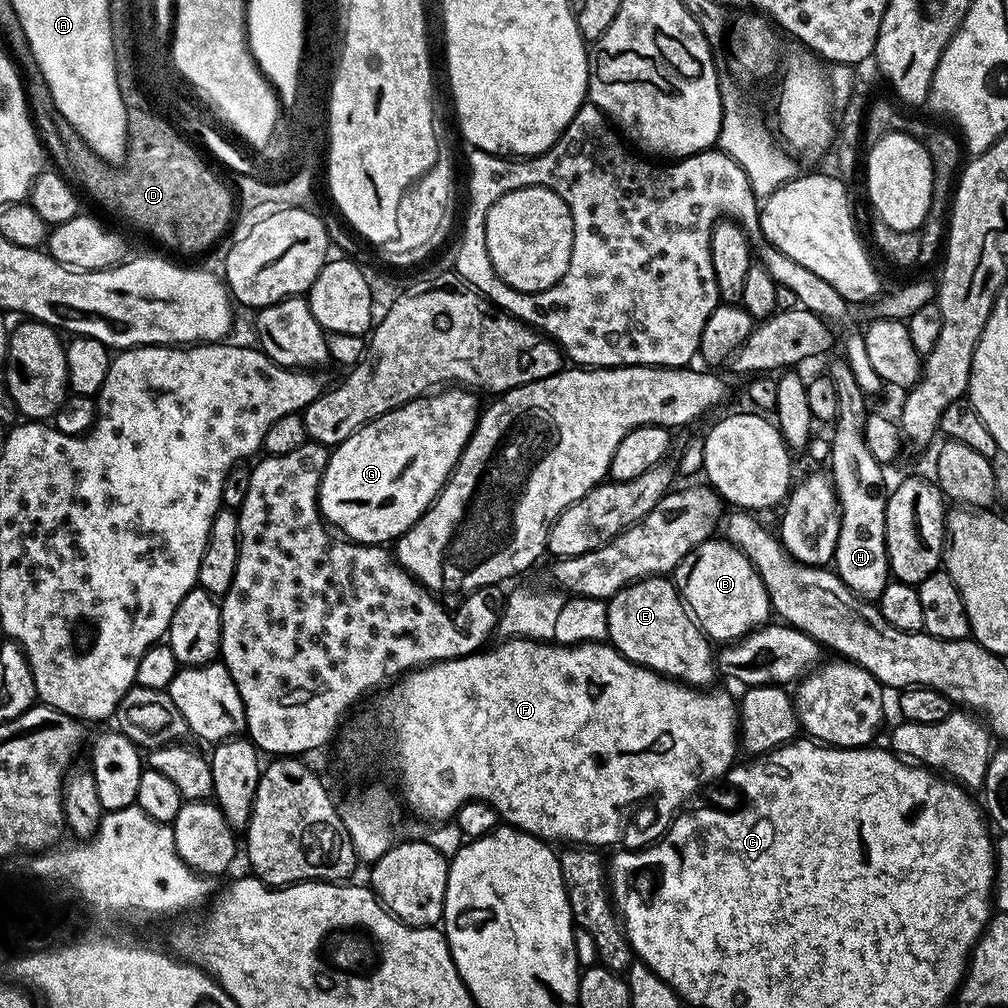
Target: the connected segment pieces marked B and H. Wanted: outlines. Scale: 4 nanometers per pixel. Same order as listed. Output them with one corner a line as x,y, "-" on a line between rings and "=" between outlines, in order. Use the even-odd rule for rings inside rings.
709,538
702,541
698,546
694,546
694,550
690,550
686,554
686,558
682,558
682,562
676,568
674,583
680,591
680,596
684,599
684,605
692,613
693,620
699,624
709,641
731,642
741,640
747,632
753,632
755,628
761,627
769,619
768,591
764,589
762,578
754,570
754,566
749,560
723,538
=
837,419
836,433
830,436
830,475
840,504
840,529
834,571
840,581
857,596
872,602
890,583
884,523
888,492
884,488
885,469
876,461
864,441
864,430

